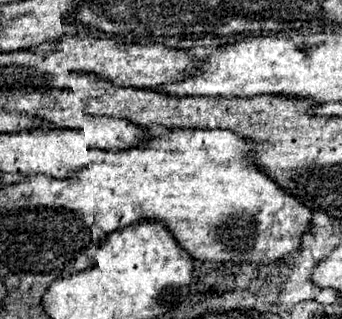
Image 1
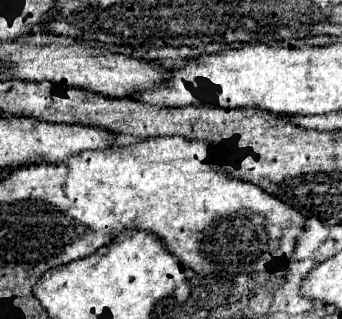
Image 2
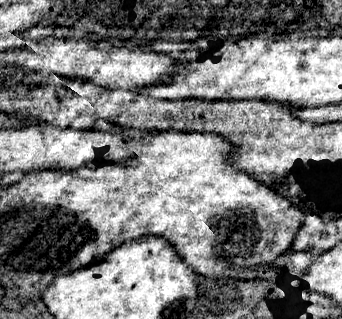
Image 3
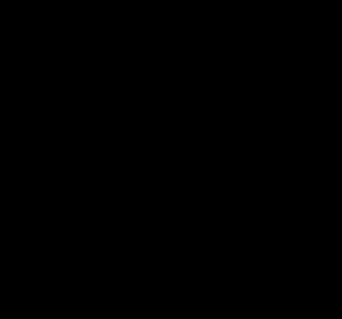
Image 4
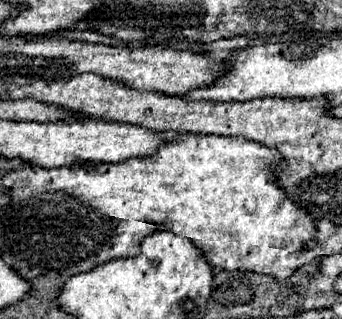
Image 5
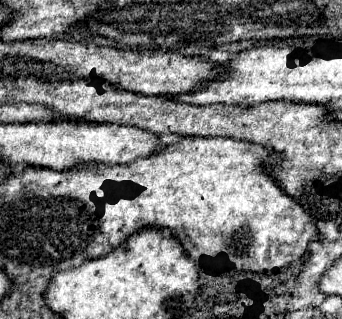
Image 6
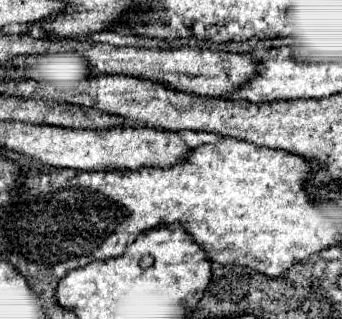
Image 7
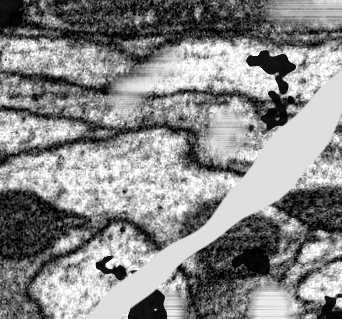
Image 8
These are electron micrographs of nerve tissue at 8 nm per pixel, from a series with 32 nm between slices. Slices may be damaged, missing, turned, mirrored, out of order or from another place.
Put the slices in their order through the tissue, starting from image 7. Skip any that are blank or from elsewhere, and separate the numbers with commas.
7, 5, 6, 1, 3, 2, 8

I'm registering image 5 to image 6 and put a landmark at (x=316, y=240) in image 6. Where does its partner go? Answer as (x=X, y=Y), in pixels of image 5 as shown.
(x=306, y=237)

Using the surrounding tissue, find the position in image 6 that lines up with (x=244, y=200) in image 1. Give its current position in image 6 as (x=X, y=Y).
(x=246, y=209)

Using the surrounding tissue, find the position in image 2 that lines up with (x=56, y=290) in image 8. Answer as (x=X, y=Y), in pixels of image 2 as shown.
(x=59, y=294)

